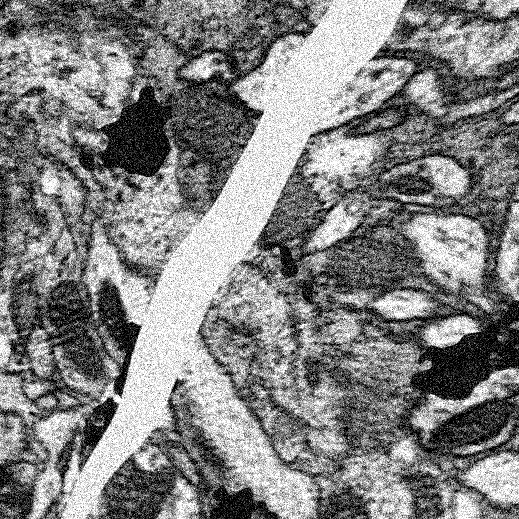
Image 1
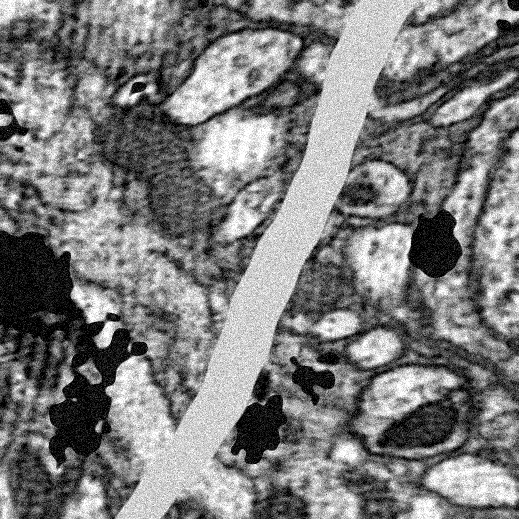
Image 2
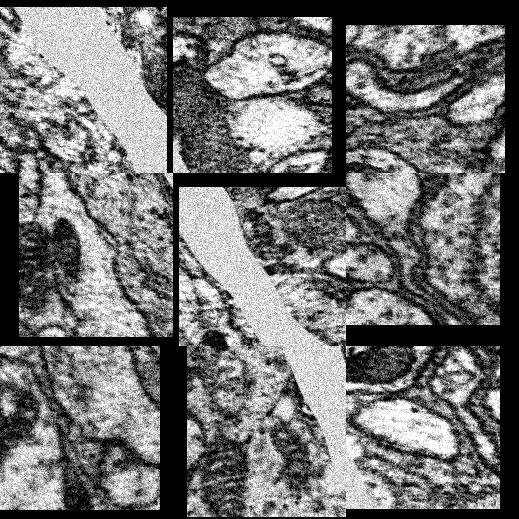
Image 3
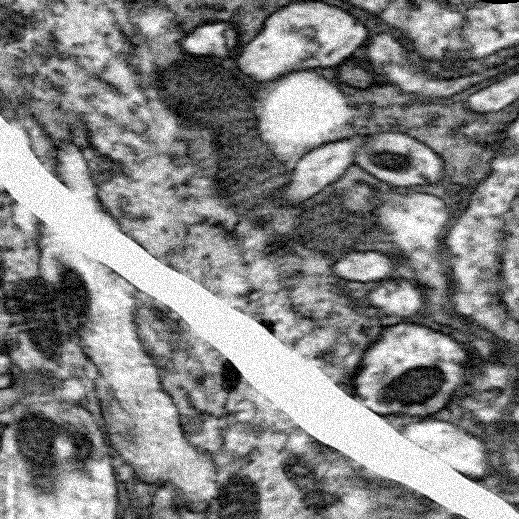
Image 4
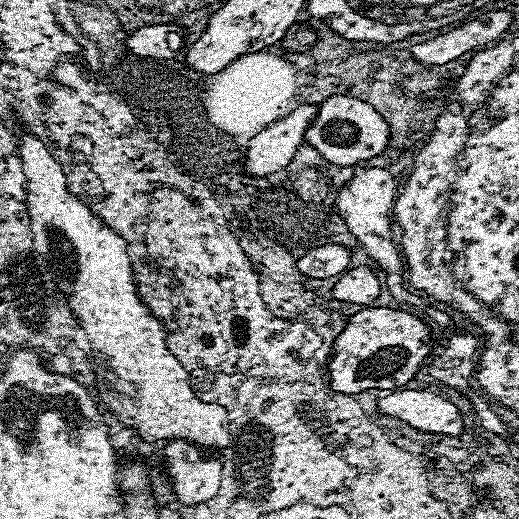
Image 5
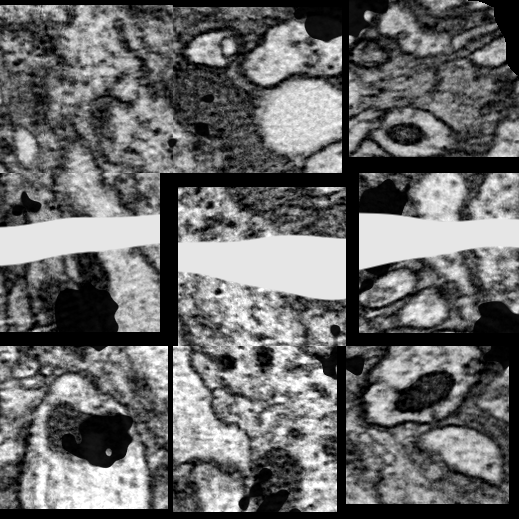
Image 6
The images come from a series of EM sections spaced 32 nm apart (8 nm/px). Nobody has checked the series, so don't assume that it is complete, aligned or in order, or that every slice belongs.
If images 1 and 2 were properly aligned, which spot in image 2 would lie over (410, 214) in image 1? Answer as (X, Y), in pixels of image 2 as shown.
(350, 228)

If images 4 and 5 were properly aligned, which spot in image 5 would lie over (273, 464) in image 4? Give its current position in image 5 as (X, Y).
(288, 411)

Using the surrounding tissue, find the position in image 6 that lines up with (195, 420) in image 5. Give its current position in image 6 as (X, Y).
(215, 445)

